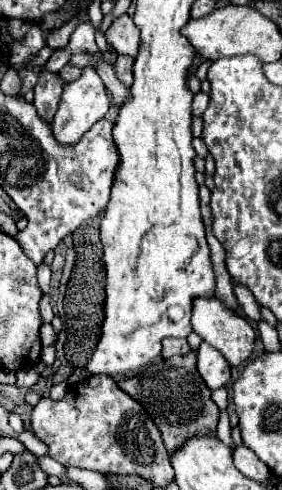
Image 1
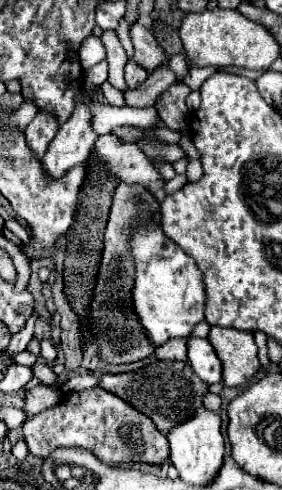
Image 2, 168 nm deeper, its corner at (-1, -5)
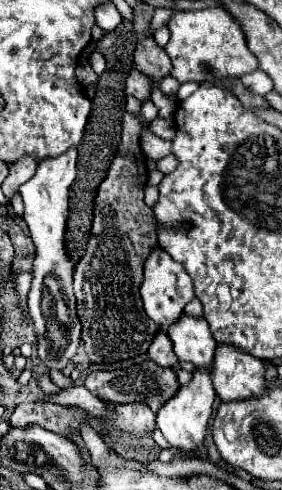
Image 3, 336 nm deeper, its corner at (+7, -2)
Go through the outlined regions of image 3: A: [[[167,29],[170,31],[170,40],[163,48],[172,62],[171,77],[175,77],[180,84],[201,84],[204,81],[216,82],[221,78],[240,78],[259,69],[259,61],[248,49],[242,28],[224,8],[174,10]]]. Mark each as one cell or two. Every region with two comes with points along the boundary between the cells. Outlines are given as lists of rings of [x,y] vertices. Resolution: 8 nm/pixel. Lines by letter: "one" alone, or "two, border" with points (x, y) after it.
A: one

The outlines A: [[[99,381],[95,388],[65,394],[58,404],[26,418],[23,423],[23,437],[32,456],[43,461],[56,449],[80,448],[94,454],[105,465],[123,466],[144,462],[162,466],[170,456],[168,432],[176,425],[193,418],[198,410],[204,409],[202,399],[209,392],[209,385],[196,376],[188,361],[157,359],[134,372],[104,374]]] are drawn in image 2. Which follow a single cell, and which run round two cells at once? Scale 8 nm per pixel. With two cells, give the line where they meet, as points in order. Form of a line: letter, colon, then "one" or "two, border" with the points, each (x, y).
A: two, border (99, 386), (107, 389), (141, 411), (166, 435)

